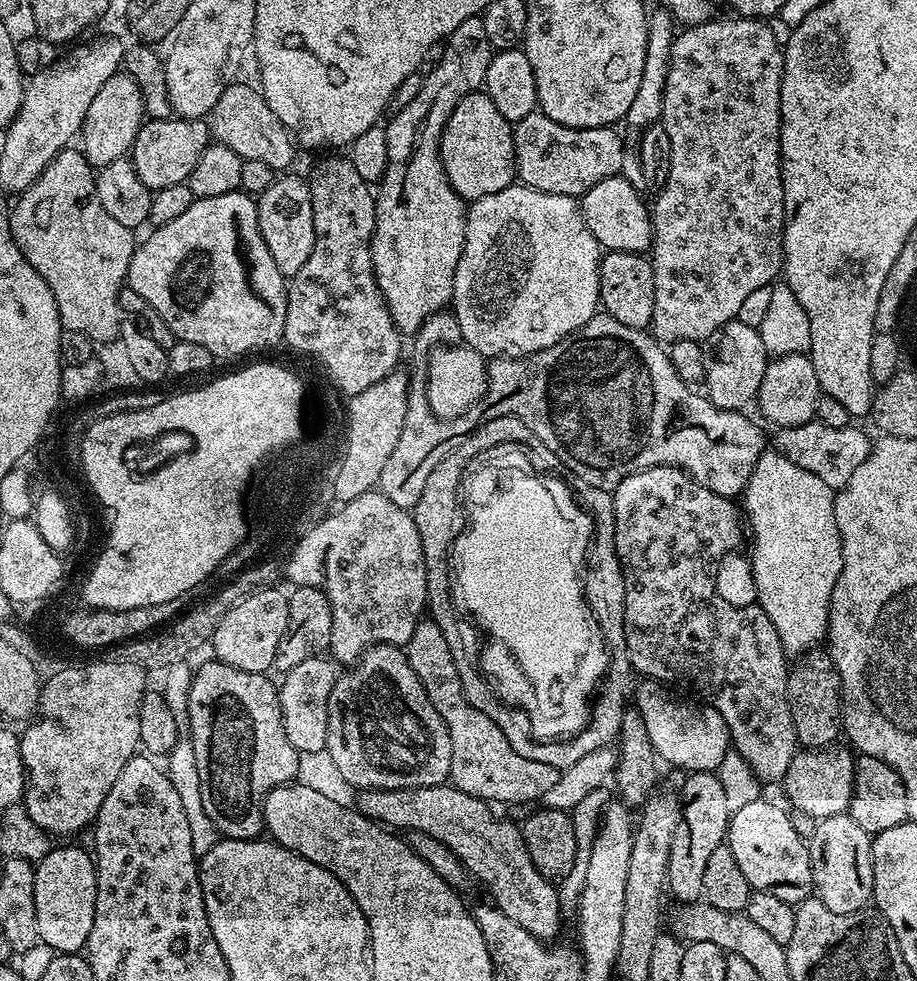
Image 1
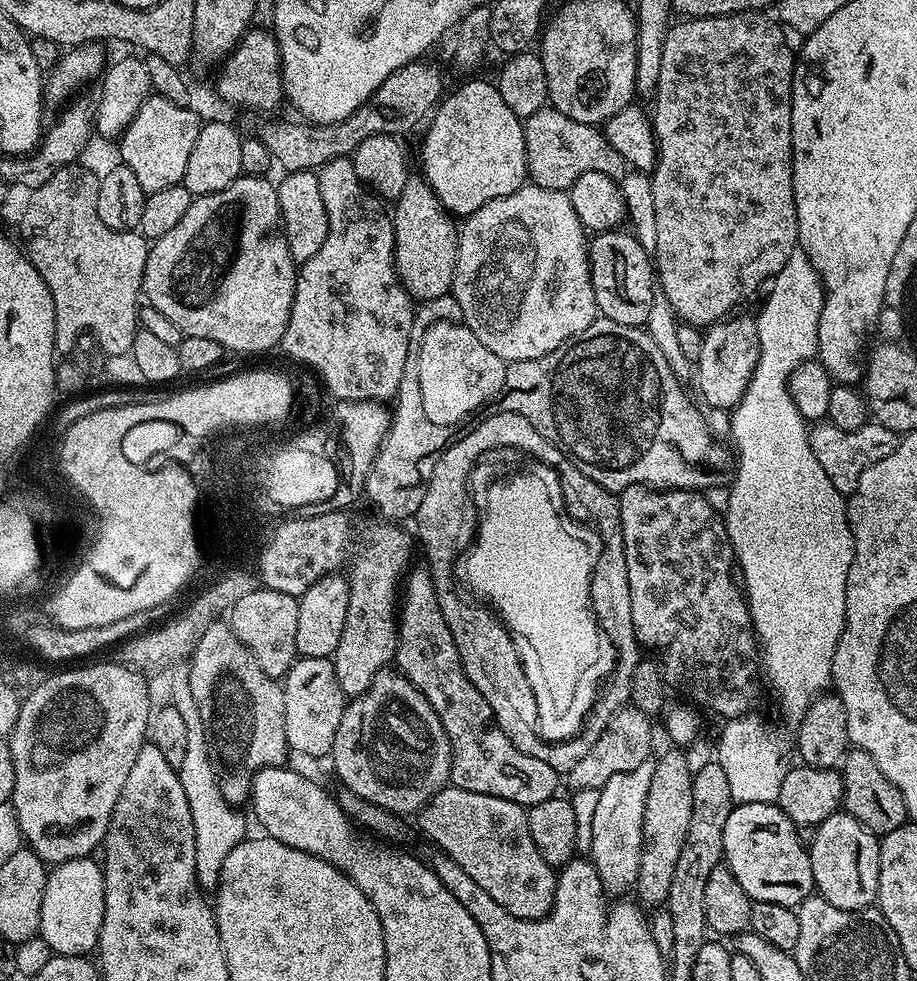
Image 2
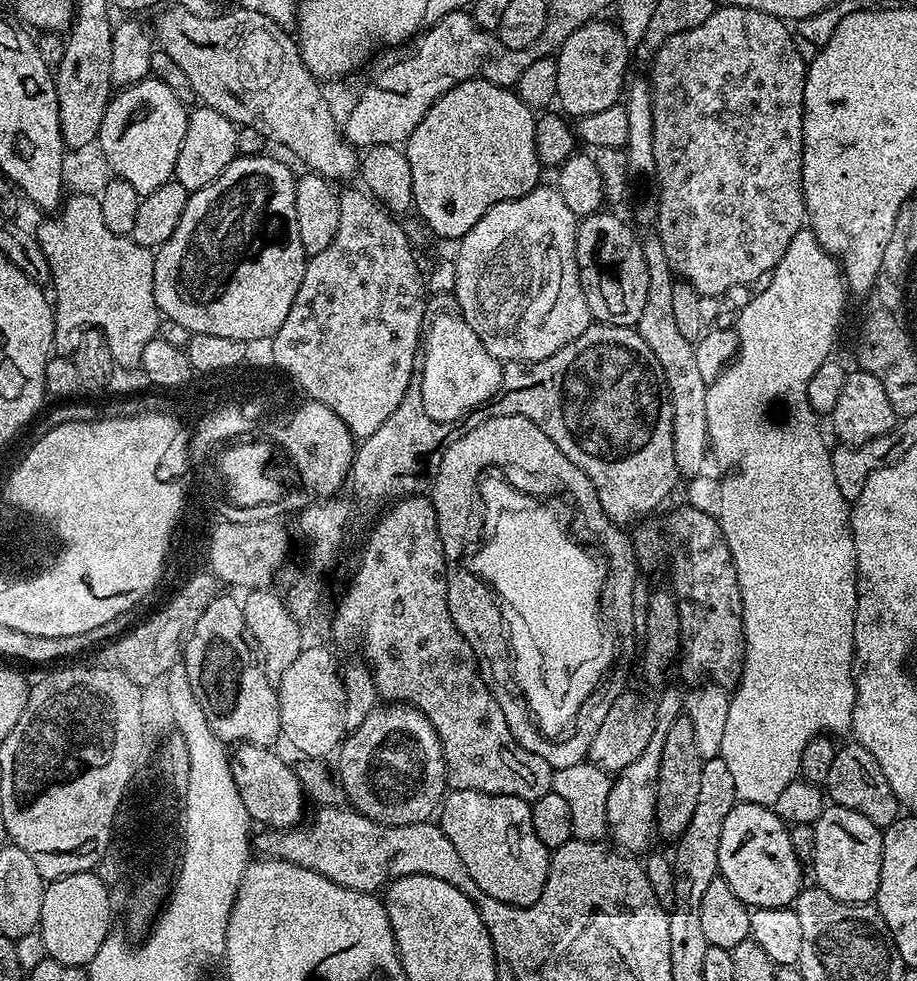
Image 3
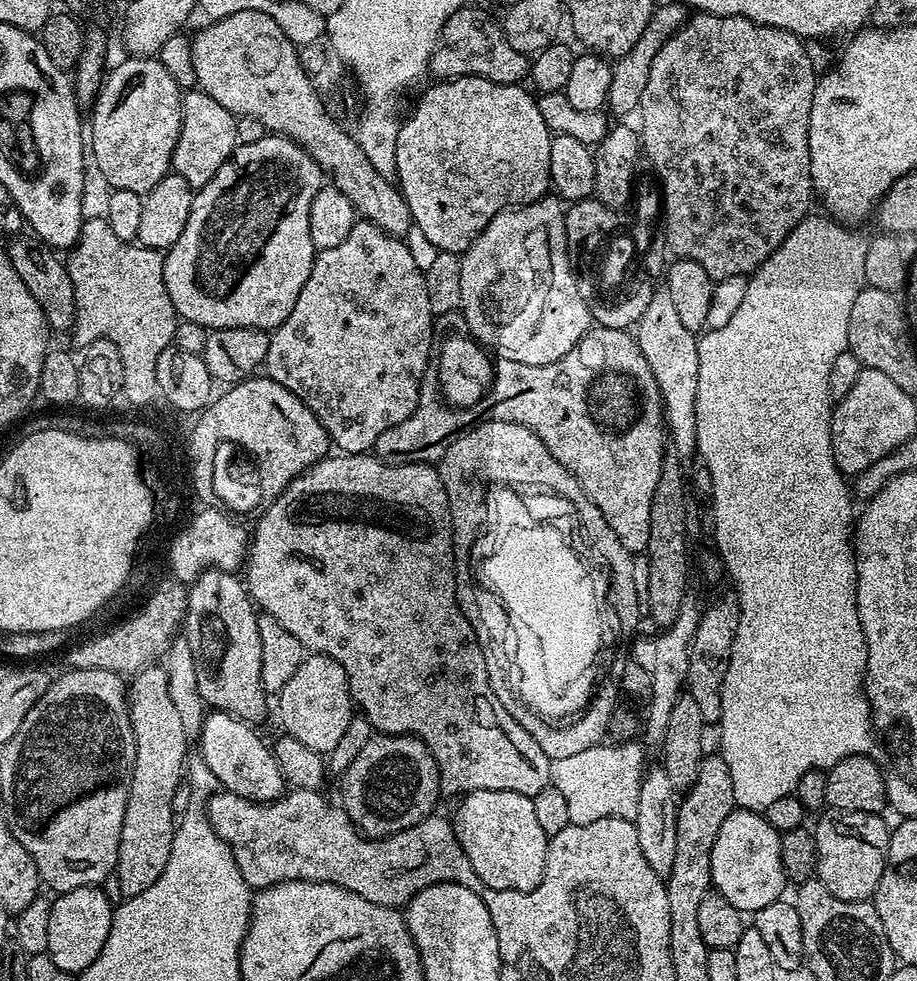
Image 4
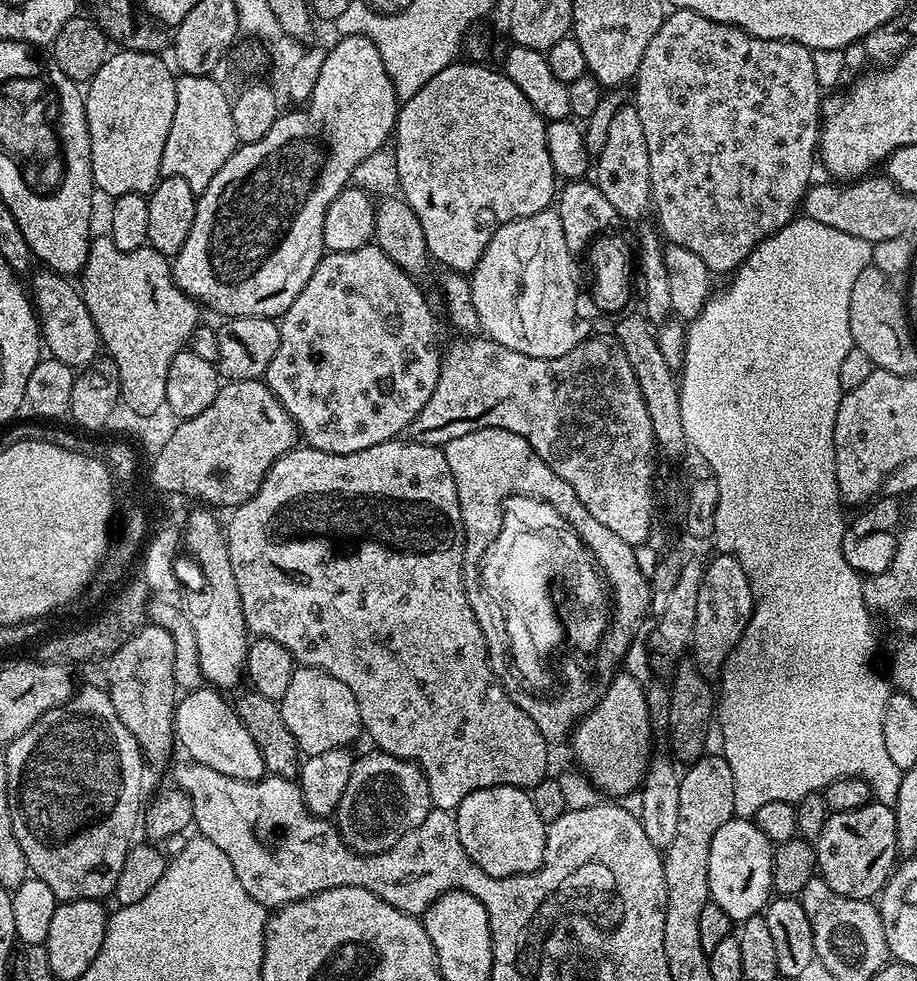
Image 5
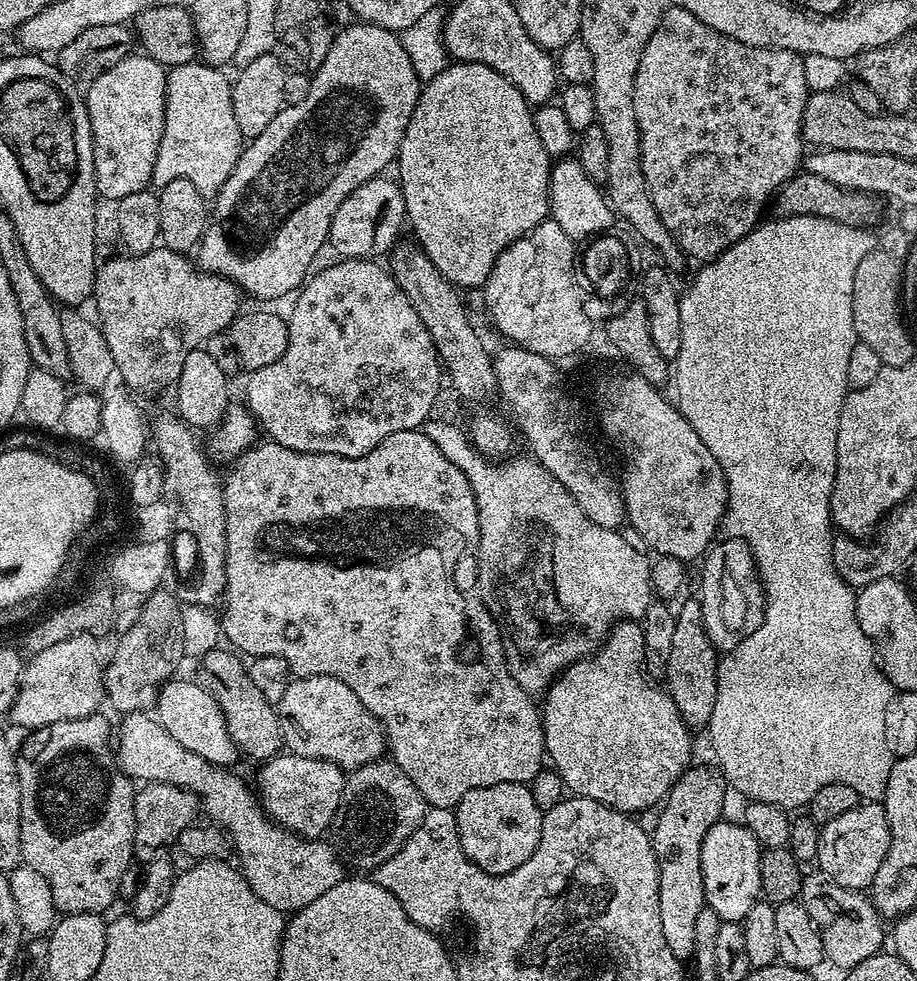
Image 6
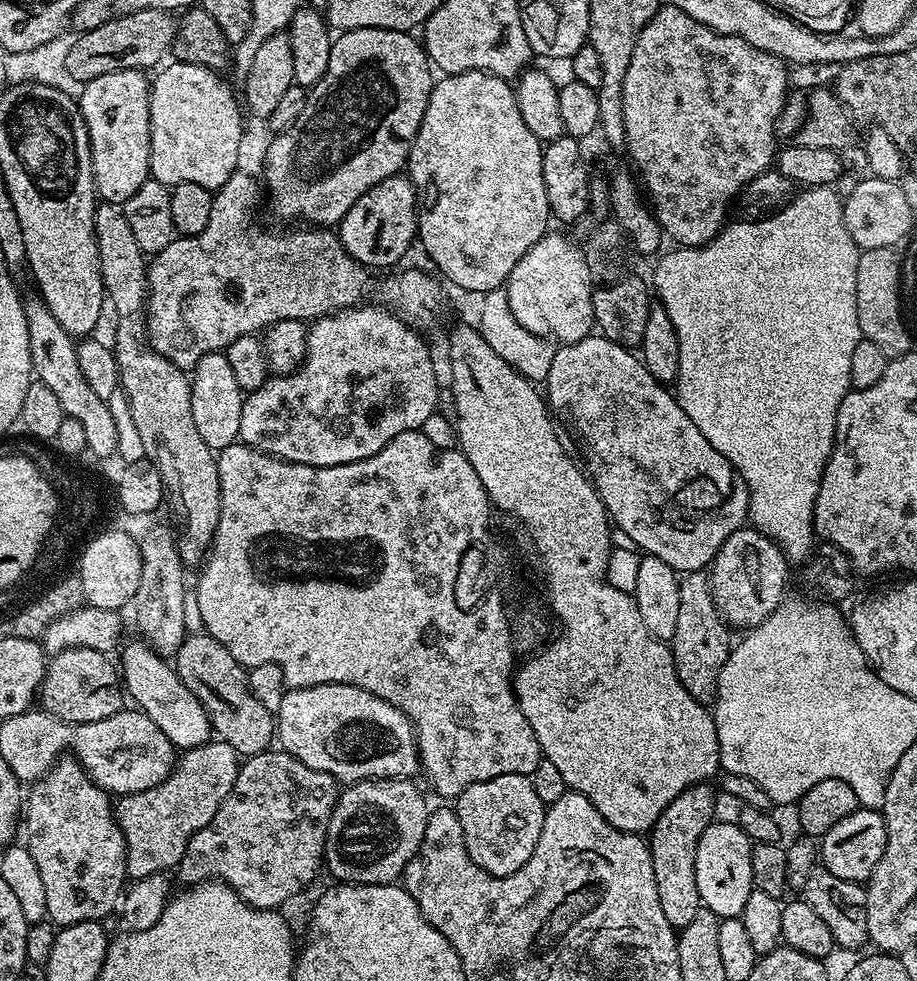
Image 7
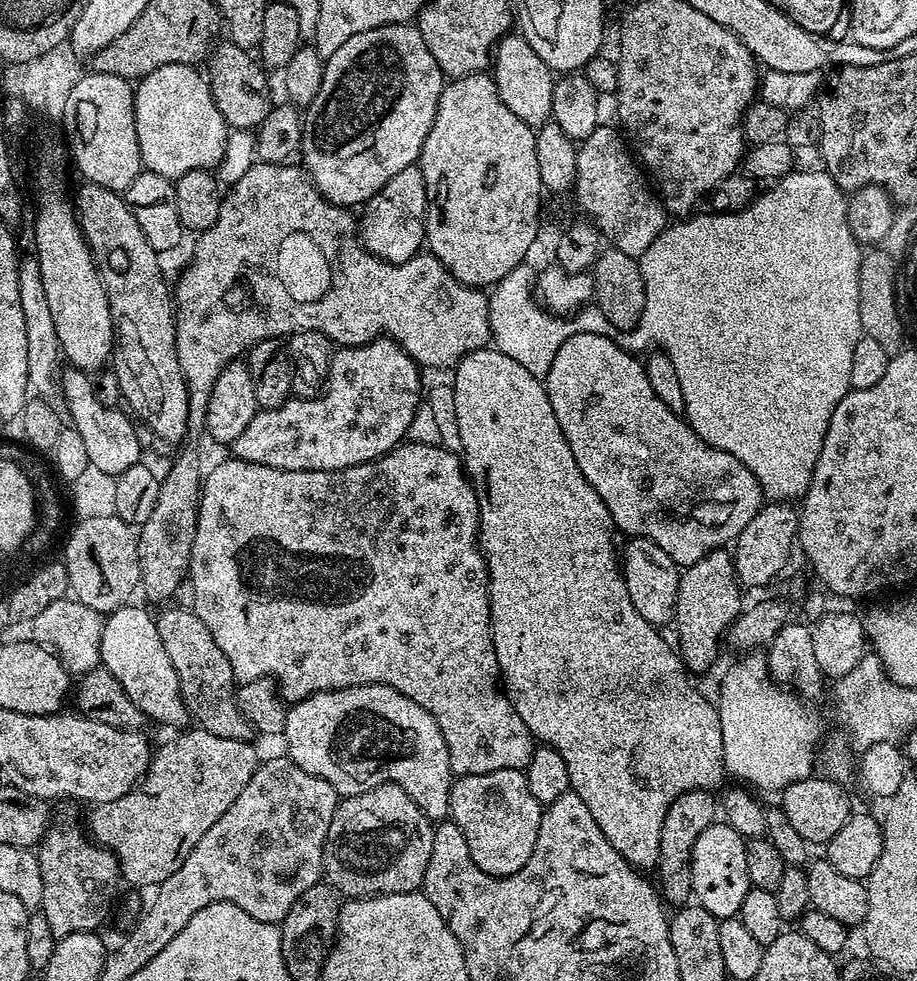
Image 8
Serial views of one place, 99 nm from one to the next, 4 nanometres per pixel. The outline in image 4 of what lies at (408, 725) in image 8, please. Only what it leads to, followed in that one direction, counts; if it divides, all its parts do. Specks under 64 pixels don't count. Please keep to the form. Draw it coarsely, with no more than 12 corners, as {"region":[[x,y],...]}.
{"region":[[305,655],[278,693],[283,731],[321,754],[354,715],[346,670]]}

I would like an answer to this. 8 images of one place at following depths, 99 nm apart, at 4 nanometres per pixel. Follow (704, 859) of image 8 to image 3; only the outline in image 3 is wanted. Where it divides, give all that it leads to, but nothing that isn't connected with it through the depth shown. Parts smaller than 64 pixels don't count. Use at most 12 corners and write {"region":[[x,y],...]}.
{"region":[[771,807],[722,822],[719,875],[752,908],[787,908],[802,861]]}

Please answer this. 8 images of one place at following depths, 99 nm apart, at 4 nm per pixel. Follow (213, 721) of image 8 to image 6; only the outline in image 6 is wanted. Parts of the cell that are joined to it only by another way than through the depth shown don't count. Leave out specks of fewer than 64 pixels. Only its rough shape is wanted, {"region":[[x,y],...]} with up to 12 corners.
{"region":[[217,646],[199,679],[237,749],[255,762],[281,755],[276,705],[248,664]]}

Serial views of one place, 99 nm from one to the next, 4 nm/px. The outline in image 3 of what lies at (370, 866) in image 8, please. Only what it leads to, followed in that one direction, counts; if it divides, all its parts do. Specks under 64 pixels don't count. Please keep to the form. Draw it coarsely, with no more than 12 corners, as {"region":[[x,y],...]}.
{"region":[[384,702],[345,735],[340,785],[379,824],[431,821],[448,771],[434,726]]}

